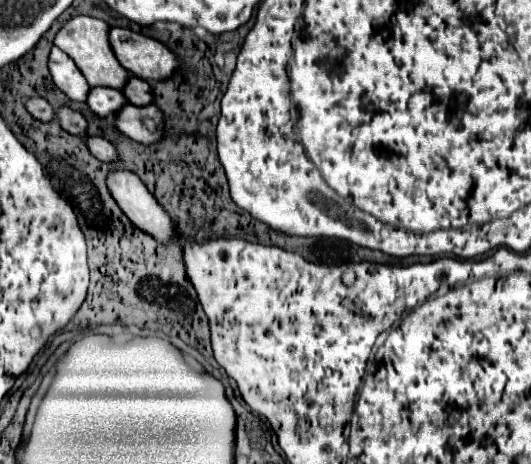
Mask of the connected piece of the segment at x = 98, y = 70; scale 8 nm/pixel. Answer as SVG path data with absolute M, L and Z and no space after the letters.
M76 16L72 18L70 22L66 22L60 32L56 34L56 40L54 44L64 50L74 62L76 66L80 68L80 72L86 76L88 84L92 88L96 86L108 86L108 88L124 88L124 80L128 80L128 72L126 68L120 66L120 62L116 60L112 48L110 48L110 42L108 42L108 30L110 26L98 18L92 18L92 16Z

